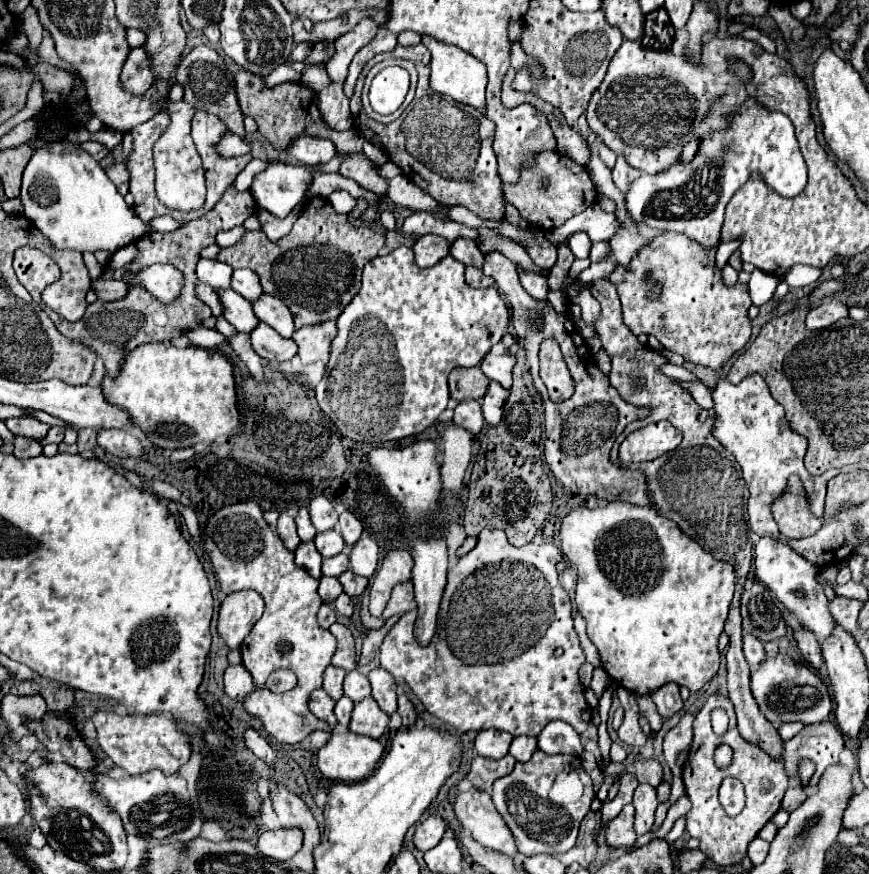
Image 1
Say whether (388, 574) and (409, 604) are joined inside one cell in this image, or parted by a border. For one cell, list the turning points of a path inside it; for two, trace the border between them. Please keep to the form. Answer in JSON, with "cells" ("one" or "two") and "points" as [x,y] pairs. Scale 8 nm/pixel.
{"cells":"two","points":[[381,618],[382,613],[384,612],[384,609],[386,608],[388,601],[390,600],[394,587],[398,583],[411,580]]}

